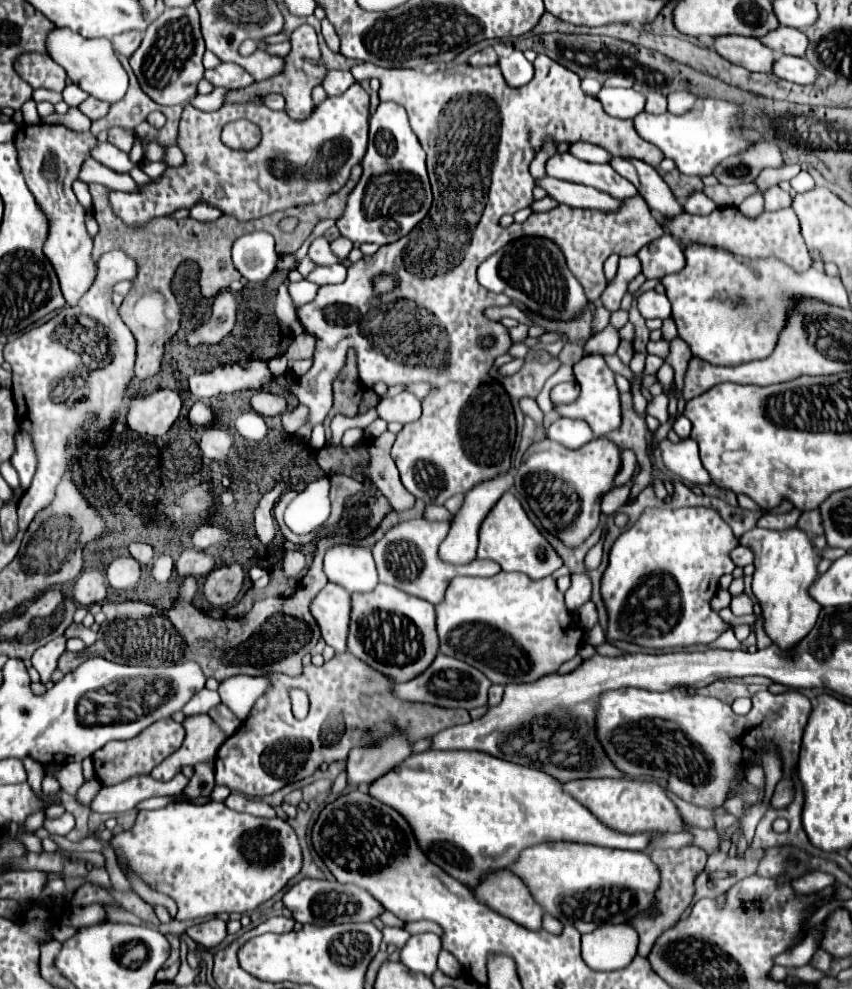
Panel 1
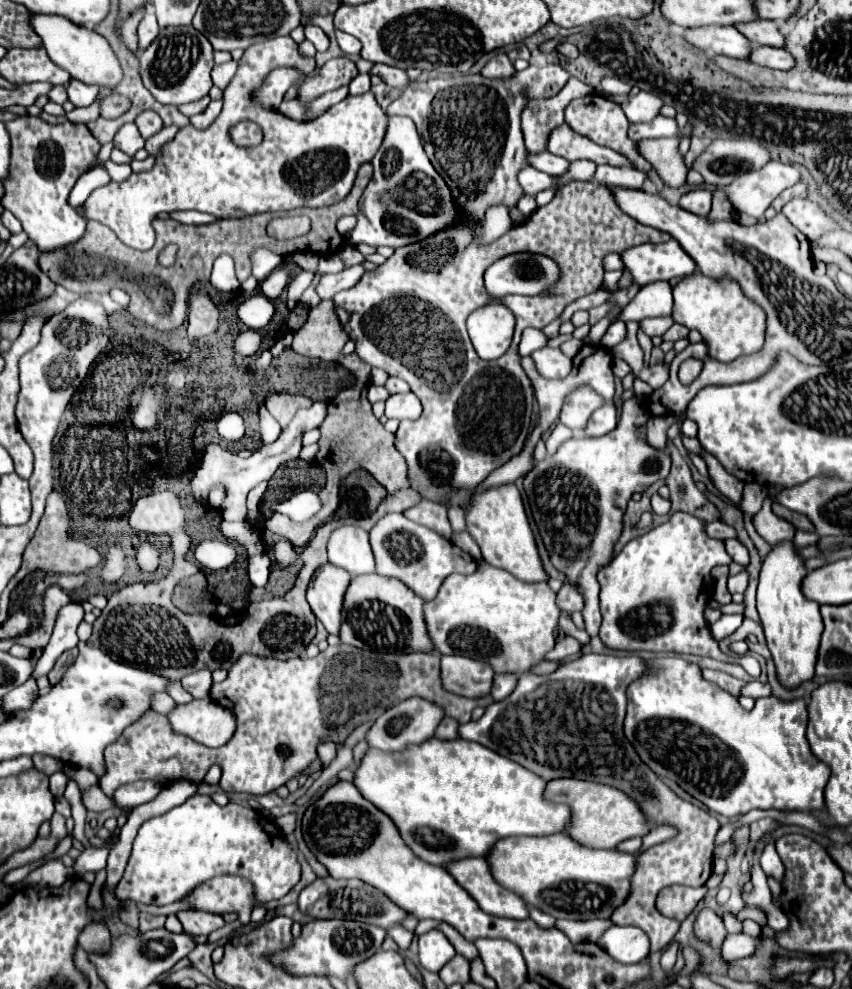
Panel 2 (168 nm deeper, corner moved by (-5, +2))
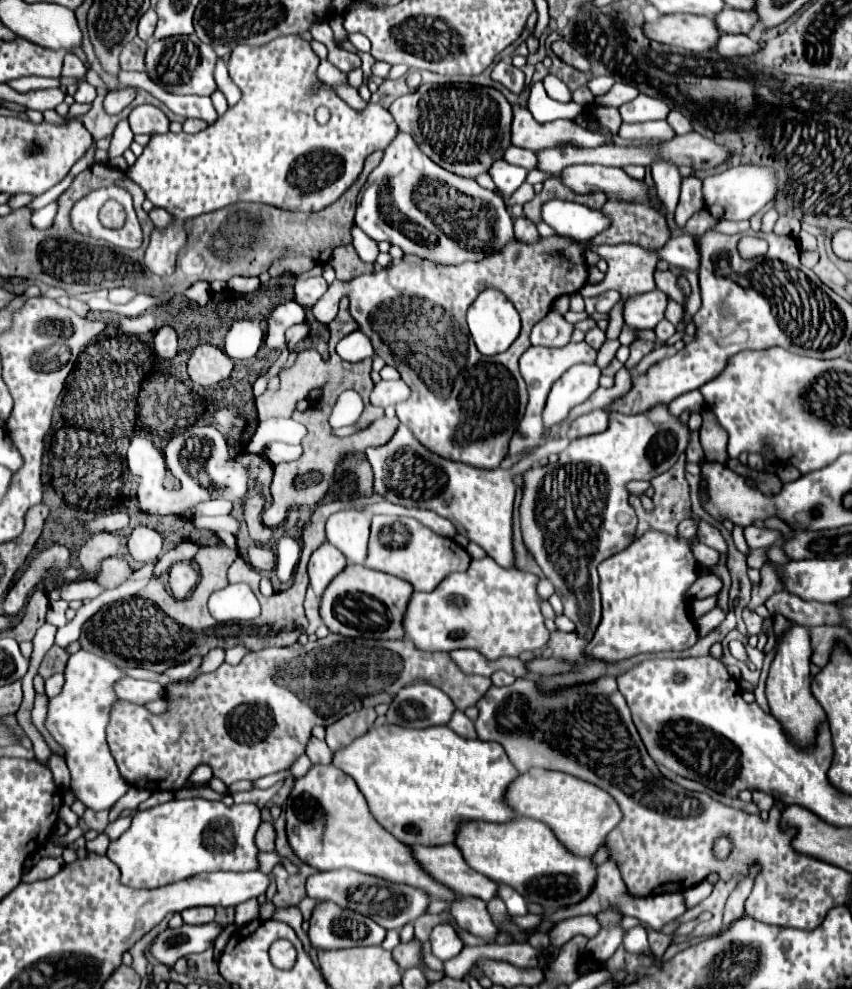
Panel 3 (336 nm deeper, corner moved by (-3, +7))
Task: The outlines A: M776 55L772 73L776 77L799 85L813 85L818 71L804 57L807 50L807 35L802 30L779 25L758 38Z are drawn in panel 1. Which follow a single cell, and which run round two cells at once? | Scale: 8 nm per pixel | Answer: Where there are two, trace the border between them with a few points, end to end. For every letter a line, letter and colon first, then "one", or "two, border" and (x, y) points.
A: two, border (776, 56), (790, 54), (803, 57)

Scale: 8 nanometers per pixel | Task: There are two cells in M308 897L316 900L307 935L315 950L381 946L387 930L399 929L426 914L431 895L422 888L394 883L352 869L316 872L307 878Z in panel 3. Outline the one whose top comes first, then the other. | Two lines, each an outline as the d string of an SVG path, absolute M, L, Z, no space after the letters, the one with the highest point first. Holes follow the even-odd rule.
M346 868L316 872L307 878L305 889L308 897L316 902L332 901L337 905L370 917L384 929L397 932L404 925L413 924L414 920L426 914L432 900L431 895L423 891L422 888L413 887L413 885L406 883L394 883L381 877L373 877L373 875Z
M329 900L317 902L310 918L307 935L315 950L345 949L356 946L381 946L387 929L366 915L342 907Z

